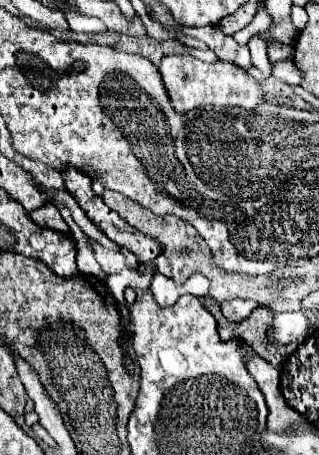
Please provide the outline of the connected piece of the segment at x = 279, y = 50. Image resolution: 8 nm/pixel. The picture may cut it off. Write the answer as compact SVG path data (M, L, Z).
M272 45L268 47L268 57L270 61L284 61L284 59L292 59L292 45Z

